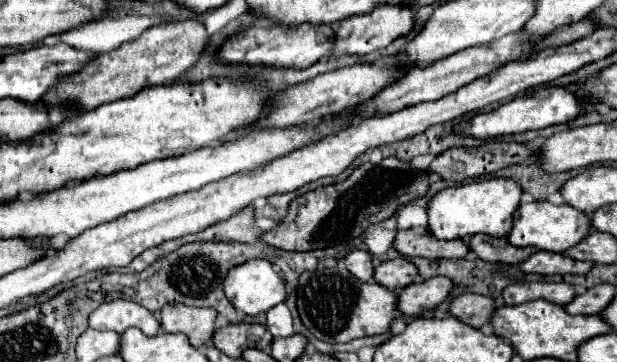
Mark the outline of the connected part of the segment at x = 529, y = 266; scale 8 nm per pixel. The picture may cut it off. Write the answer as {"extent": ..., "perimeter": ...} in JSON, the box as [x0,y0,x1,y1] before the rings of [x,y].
{"extent":[519,252,593,274],"perimeter":[[[535,252],[525,262],[519,264],[523,272],[537,272],[537,274],[585,274],[593,268],[593,264],[581,264],[577,260],[569,260],[563,254],[551,252]]]}

